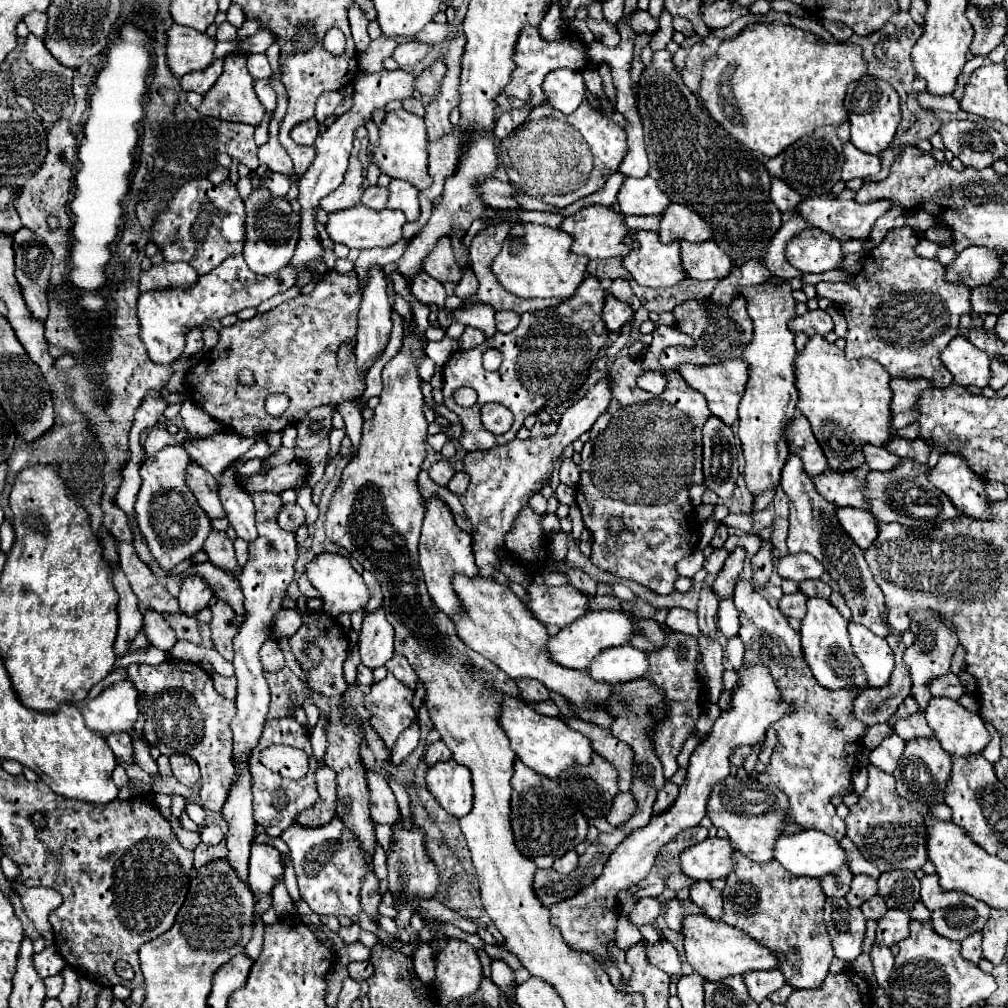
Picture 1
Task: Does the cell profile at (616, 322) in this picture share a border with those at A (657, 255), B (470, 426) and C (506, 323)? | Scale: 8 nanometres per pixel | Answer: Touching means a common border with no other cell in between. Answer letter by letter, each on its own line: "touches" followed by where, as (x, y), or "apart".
A: apart
B: touches (601, 312)
C: apart

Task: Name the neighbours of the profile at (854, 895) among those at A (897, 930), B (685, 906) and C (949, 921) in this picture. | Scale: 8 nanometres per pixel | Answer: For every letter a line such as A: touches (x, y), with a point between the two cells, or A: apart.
A: apart
B: apart
C: apart

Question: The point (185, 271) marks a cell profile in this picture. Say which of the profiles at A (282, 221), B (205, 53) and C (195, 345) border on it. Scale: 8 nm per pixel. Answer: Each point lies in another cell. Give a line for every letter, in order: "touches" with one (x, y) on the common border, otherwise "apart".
A: apart
B: apart
C: apart

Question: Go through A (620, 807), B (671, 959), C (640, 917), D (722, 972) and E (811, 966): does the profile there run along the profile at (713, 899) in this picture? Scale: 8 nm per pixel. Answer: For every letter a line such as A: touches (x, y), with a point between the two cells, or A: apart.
A: apart
B: apart
C: apart
D: touches (711, 917)
E: touches (722, 904)

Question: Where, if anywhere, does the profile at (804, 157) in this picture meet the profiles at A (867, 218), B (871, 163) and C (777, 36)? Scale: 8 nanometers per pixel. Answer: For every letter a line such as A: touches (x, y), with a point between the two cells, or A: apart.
A: touches (817, 195)
B: touches (843, 157)
C: touches (806, 135)

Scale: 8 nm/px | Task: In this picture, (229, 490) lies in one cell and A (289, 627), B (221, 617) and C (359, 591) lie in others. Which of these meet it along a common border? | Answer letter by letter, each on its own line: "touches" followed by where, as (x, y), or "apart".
A: apart
B: apart
C: apart

